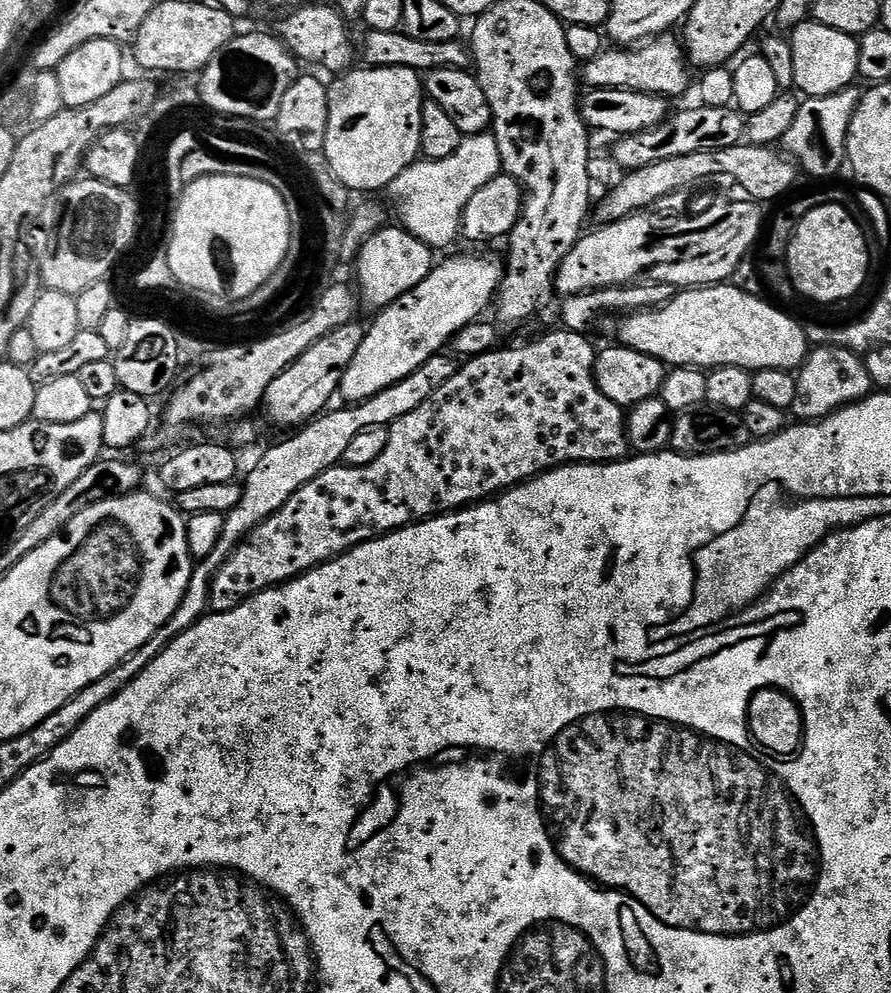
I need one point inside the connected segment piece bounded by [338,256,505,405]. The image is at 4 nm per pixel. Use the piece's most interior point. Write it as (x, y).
(420, 325)

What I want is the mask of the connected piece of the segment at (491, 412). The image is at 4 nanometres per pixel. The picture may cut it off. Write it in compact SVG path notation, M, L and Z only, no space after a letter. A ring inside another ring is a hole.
M559 331L550 332L538 340L532 340L529 344L522 345L521 348L501 347L499 350L471 357L457 367L454 378L450 378L450 382L446 382L446 386L442 386L442 390L434 390L434 394L430 394L430 398L426 398L426 402L422 402L422 406L418 406L418 410L410 410L410 414L398 418L390 425L386 450L382 450L382 454L378 454L378 458L374 458L374 462L361 468L337 466L318 474L318 478L306 482L306 486L302 486L302 490L294 493L290 502L286 502L286 506L282 506L282 510L278 510L273 516L266 518L266 522L259 524L247 536L232 551L230 558L218 570L218 574L214 574L210 586L209 609L212 612L234 610L239 604L246 603L251 596L265 592L268 588L277 588L280 584L286 584L290 580L296 580L302 573L308 572L320 564L330 562L343 552L349 552L351 548L356 548L360 544L376 540L379 536L396 531L397 528L405 528L408 524L434 516L443 516L446 512L455 512L478 504L482 500L507 492L509 488L514 488L517 484L524 484L527 480L534 479L535 476L541 476L543 472L551 472L554 468L562 468L566 464L610 464L625 459L630 452L626 412L614 402L610 402L610 398L606 398L606 394L602 394L602 390L598 386L596 381L597 349L592 348L591 342L587 340L589 337L583 332Z

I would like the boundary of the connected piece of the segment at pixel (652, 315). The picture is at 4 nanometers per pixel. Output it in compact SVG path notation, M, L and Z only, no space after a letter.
M730 282L680 290L665 308L633 312L631 316L621 319L616 330L616 336L620 339L617 341L623 347L650 354L672 368L693 367L711 370L738 366L753 374L762 370L792 372L799 369L810 351L805 325L800 325L794 317L787 316L782 309L775 308L766 301L767 299L738 290Z

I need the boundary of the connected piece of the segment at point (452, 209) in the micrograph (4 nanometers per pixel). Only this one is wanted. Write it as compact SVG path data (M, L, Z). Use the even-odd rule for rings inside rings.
M492 134L473 136L463 141L454 156L441 160L421 159L411 164L394 182L388 185L387 195L392 195L396 203L399 227L404 228L414 238L418 238L433 250L448 248L461 235L460 223L464 217L466 204L486 182L501 175L502 165L496 149L496 137Z

